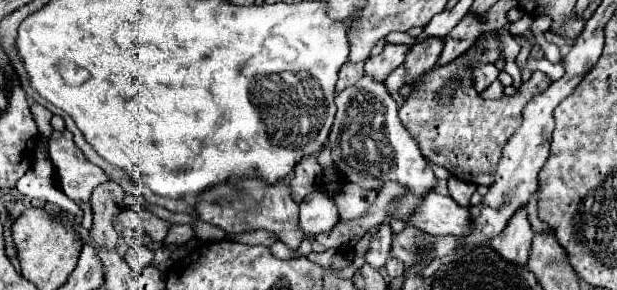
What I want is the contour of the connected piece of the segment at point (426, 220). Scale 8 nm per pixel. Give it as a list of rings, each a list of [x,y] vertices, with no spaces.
[[[435,190],[423,196],[423,202],[419,202],[419,210],[411,214],[409,224],[429,234],[467,236],[471,232],[467,208],[459,206],[451,196],[437,194]]]

